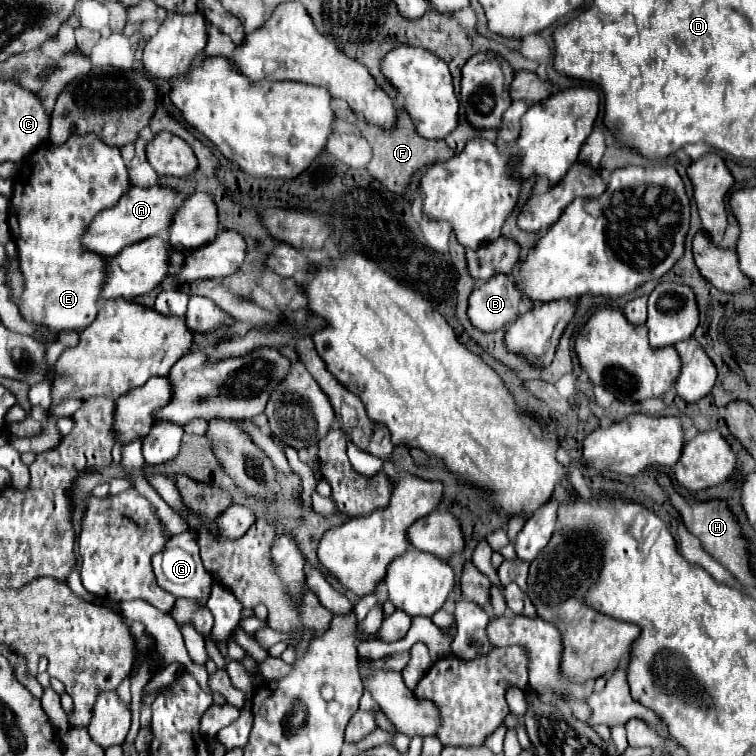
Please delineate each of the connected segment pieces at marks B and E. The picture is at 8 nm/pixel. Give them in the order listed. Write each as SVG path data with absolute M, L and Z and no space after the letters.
M498 274L474 288L468 300L472 324L484 332L494 332L518 318L522 294L510 274Z
M70 134L64 144L42 144L26 158L14 178L14 190L8 210L8 226L18 246L20 268L24 272L24 294L20 298L20 314L26 322L48 326L52 330L84 330L98 314L98 298L106 284L108 256L90 252L84 248L82 238L88 232L94 216L106 208L118 204L118 200L130 190L130 172L124 164L122 152L116 146L108 146L96 134Z

